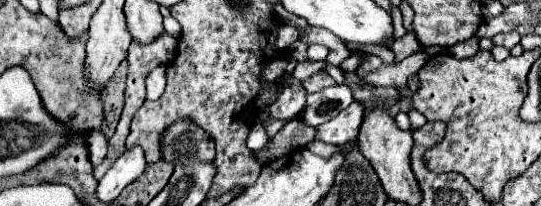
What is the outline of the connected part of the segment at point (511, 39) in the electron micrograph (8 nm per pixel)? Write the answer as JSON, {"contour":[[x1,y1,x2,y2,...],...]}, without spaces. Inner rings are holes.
{"contour":[[505,32,505,34,493,36,493,42,495,42,497,46,505,46,505,48,509,48,509,50,511,50,513,46,517,46,519,40,521,40,521,34,517,34,517,32]]}

